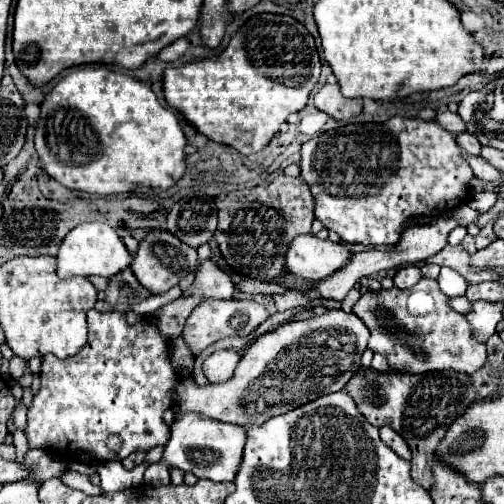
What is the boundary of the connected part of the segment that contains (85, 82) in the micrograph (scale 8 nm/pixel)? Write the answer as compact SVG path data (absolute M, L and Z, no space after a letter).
M102 64L73 67L73 71L45 95L35 125L35 149L43 161L43 169L61 185L95 195L135 191L137 185L169 189L185 171L185 145L187 139L177 117L159 103L145 83L125 73L115 73Z

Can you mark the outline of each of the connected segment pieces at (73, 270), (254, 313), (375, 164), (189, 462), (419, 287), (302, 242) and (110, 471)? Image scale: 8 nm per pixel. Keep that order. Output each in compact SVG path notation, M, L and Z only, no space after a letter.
M83 223L75 227L73 231L67 233L63 243L59 245L57 251L57 275L61 279L69 279L75 275L89 277L89 275L99 275L99 277L113 277L121 269L125 269L131 263L131 255L125 249L123 241L115 233L115 229L107 223Z
M205 299L191 317L185 323L183 339L191 347L193 355L199 355L205 347L213 345L215 341L223 337L235 337L235 335L249 335L253 329L257 329L265 319L269 317L267 309L257 301L241 301L241 299Z
M393 117L385 123L349 123L325 131L301 149L301 175L315 199L315 217L325 229L339 233L345 243L361 243L365 247L395 245L401 239L403 221L409 217L439 217L449 209L465 203L467 181L473 171L461 157L455 135L443 131L435 121Z
M183 413L175 417L171 425L171 439L165 445L161 465L189 471L199 479L233 481L239 471L245 437L247 437L245 429L239 425L219 423L217 419L207 419L205 415L199 413Z
M423 277L417 285L411 289L381 289L381 291L365 291L361 299L355 303L353 313L367 325L371 331L369 337L369 349L373 353L381 353L387 357L389 365L393 369L399 369L401 373L417 375L427 371L459 371L459 373L475 373L485 363L485 345L479 343L473 337L471 325L467 323L465 315L457 313L449 305L449 297L439 289L437 279Z
M297 235L287 247L285 269L307 281L323 279L349 261L351 253L343 243L319 239L317 235Z
M119 461L99 463L97 473L101 475L101 489L105 493L111 493L111 491L123 491L123 489L131 489L131 487L141 485L143 473L148 465L147 463L141 464L139 467L127 471L127 469L123 469L123 465Z

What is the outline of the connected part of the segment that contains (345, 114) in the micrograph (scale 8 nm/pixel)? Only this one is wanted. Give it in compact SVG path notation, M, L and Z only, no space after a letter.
M325 83L315 93L315 107L335 119L349 119L361 113L363 99L347 99L341 95L337 83Z

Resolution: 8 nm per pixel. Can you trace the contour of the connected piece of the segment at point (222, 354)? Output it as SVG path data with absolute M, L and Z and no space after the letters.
M219 349L203 361L201 369L203 369L203 375L209 379L209 383L219 383L219 381L227 381L233 377L233 371L239 361L241 361L239 351Z

